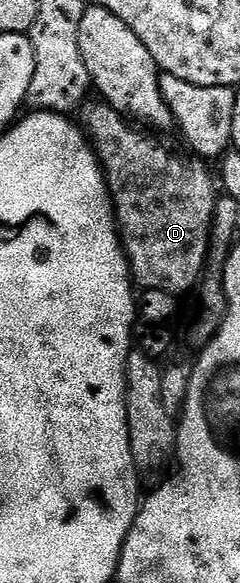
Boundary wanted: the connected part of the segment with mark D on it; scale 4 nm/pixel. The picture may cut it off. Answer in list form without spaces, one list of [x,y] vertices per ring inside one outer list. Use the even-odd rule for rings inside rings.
[[[87,102],[82,105],[81,127],[91,141],[91,147],[94,148],[95,155],[103,166],[103,174],[107,177],[111,202],[115,206],[117,231],[123,241],[123,250],[127,253],[127,262],[131,265],[134,283],[143,290],[165,290],[177,298],[182,297],[182,292],[189,291],[191,287],[194,289],[200,283],[208,266],[211,224],[214,222],[217,199],[216,177],[215,180],[211,177],[211,172],[203,165],[206,163],[202,159],[182,160],[155,137],[158,135],[140,130],[125,119],[124,113],[110,104],[98,103]]]

